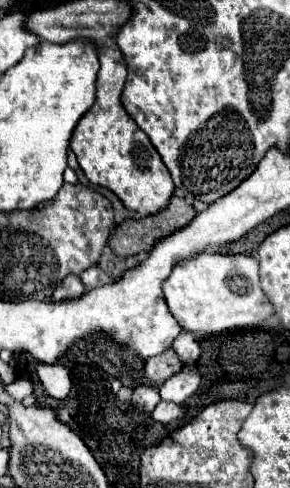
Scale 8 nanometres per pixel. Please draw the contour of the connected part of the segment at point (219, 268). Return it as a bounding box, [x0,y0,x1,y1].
[164,252,274,339]

